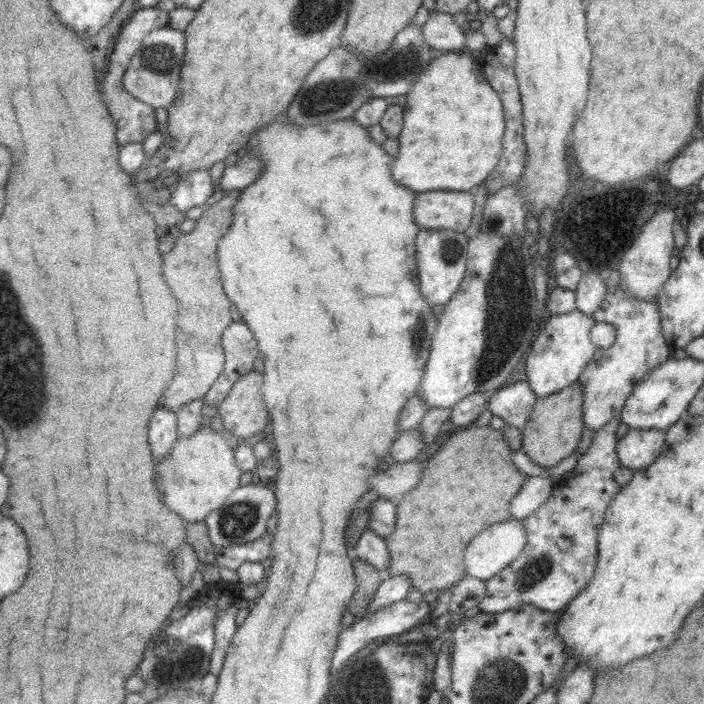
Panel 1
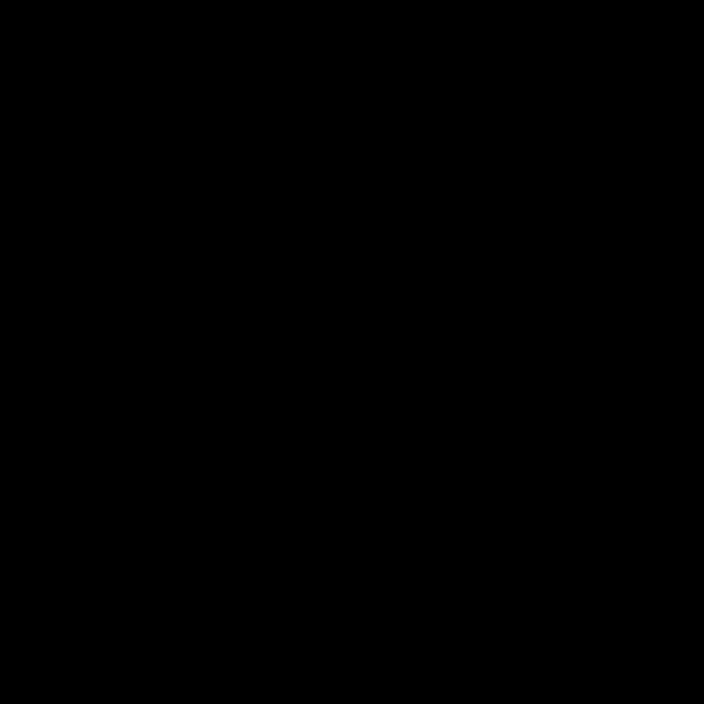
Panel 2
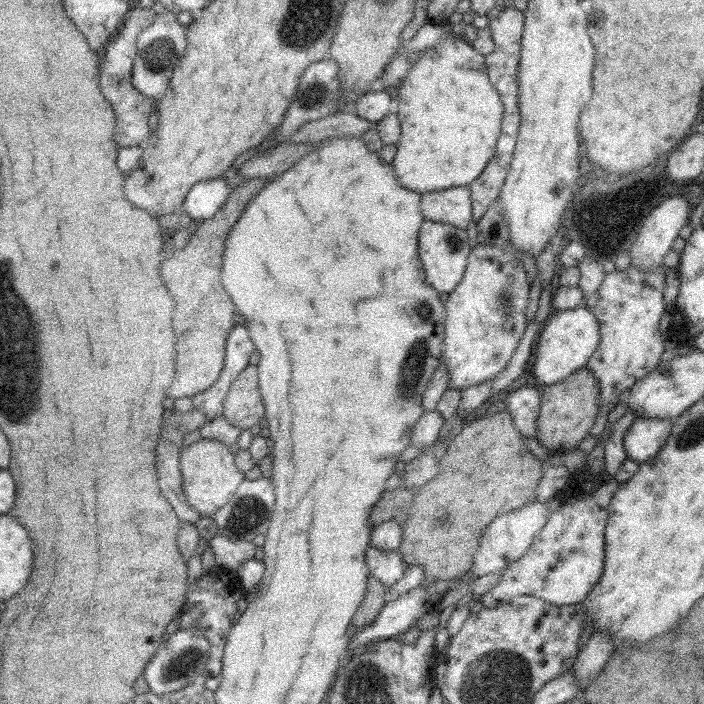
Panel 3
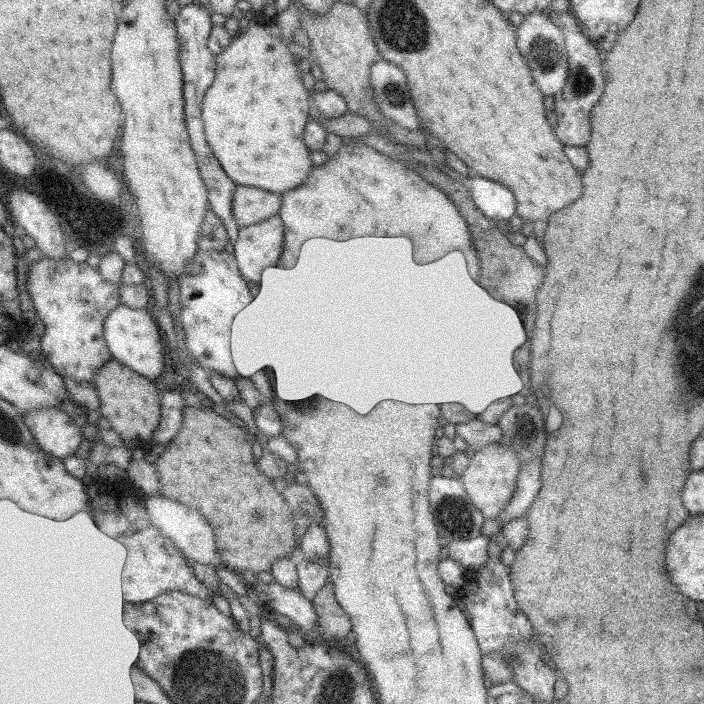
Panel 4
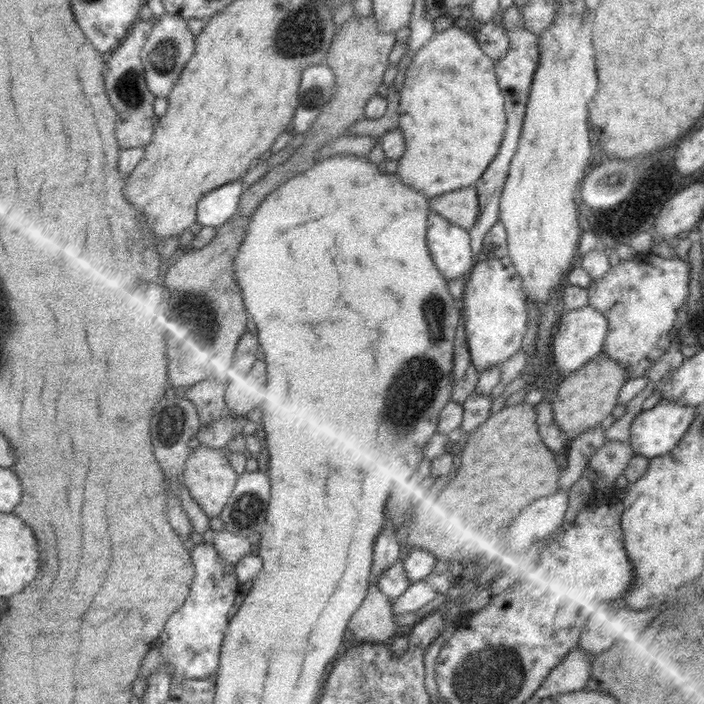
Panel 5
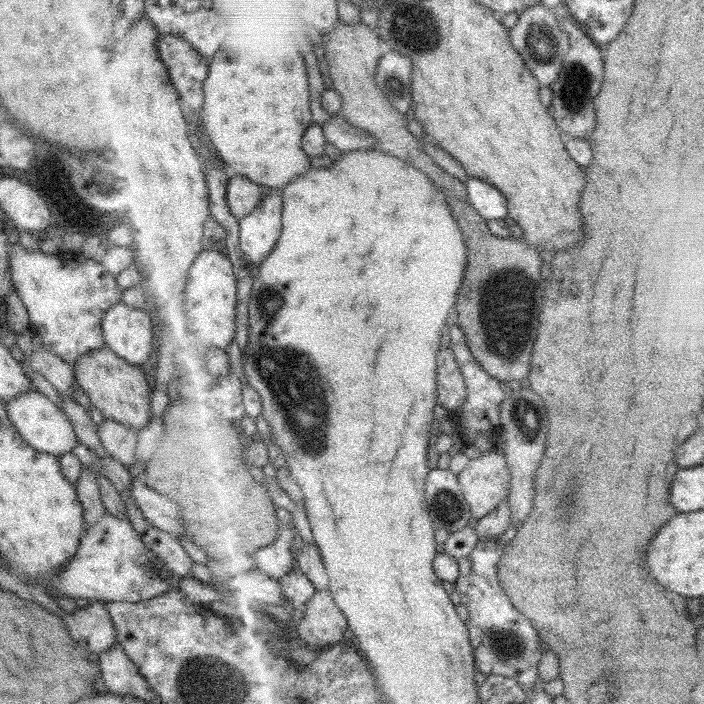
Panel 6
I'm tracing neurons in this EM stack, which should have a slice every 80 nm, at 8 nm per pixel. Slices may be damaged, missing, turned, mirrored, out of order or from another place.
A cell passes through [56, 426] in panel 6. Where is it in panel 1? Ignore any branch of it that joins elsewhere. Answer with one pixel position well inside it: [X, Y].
[639, 448]

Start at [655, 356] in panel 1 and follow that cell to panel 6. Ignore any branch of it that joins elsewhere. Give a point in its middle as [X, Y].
[65, 293]

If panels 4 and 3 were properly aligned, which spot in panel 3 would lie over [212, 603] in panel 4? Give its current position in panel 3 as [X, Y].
[491, 603]

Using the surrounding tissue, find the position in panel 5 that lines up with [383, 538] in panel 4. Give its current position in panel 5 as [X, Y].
[315, 534]

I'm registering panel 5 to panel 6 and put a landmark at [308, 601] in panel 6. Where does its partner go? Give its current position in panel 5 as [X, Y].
[389, 602]

